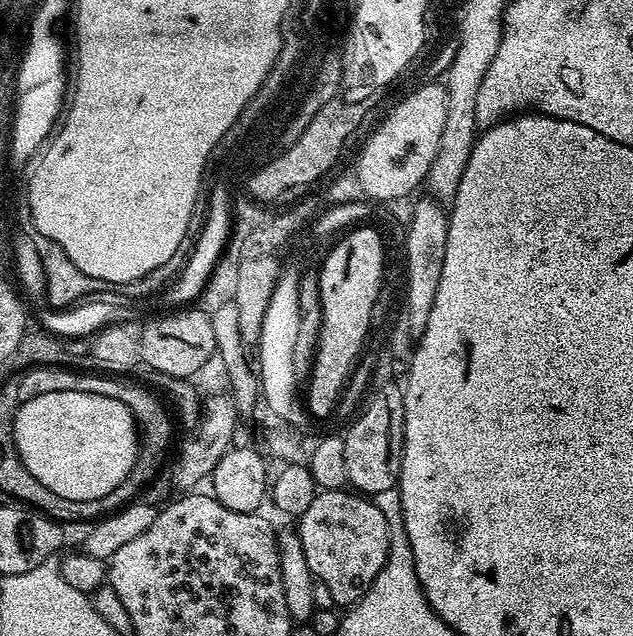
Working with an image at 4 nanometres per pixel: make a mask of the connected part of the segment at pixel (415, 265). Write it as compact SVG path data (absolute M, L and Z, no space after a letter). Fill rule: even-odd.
M430 198L419 199L411 211L411 224L406 224L407 269L405 265L405 299L407 295L407 323L411 326L412 336L423 334L437 297L437 285L441 281L441 269L445 265L445 245L447 244L448 212L443 211ZM431 203L432 204L431 204ZM407 273L407 277L406 277Z

